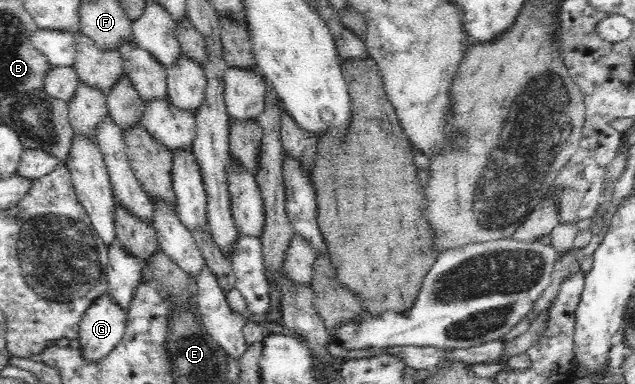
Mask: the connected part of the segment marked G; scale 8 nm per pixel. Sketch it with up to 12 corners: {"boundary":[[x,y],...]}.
{"boundary":[[106,292],[83,314],[80,352],[99,363],[122,340],[127,312]]}

